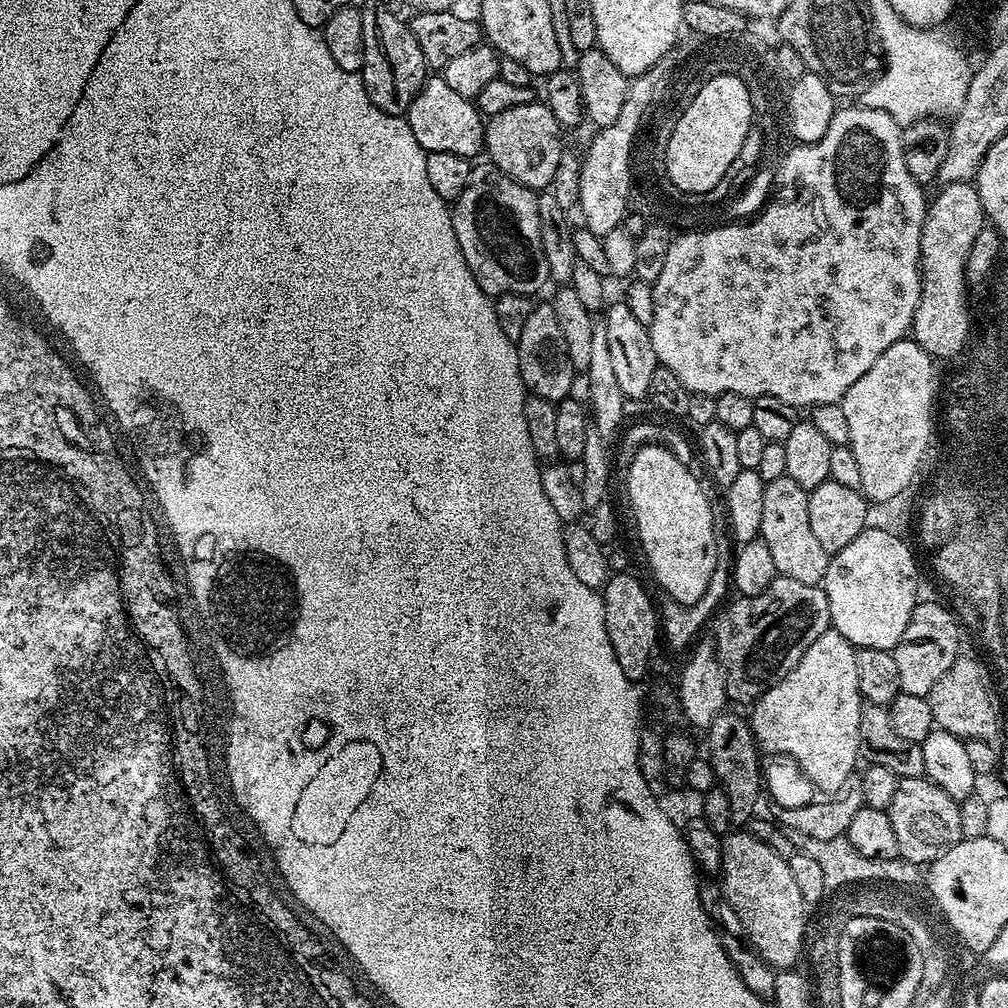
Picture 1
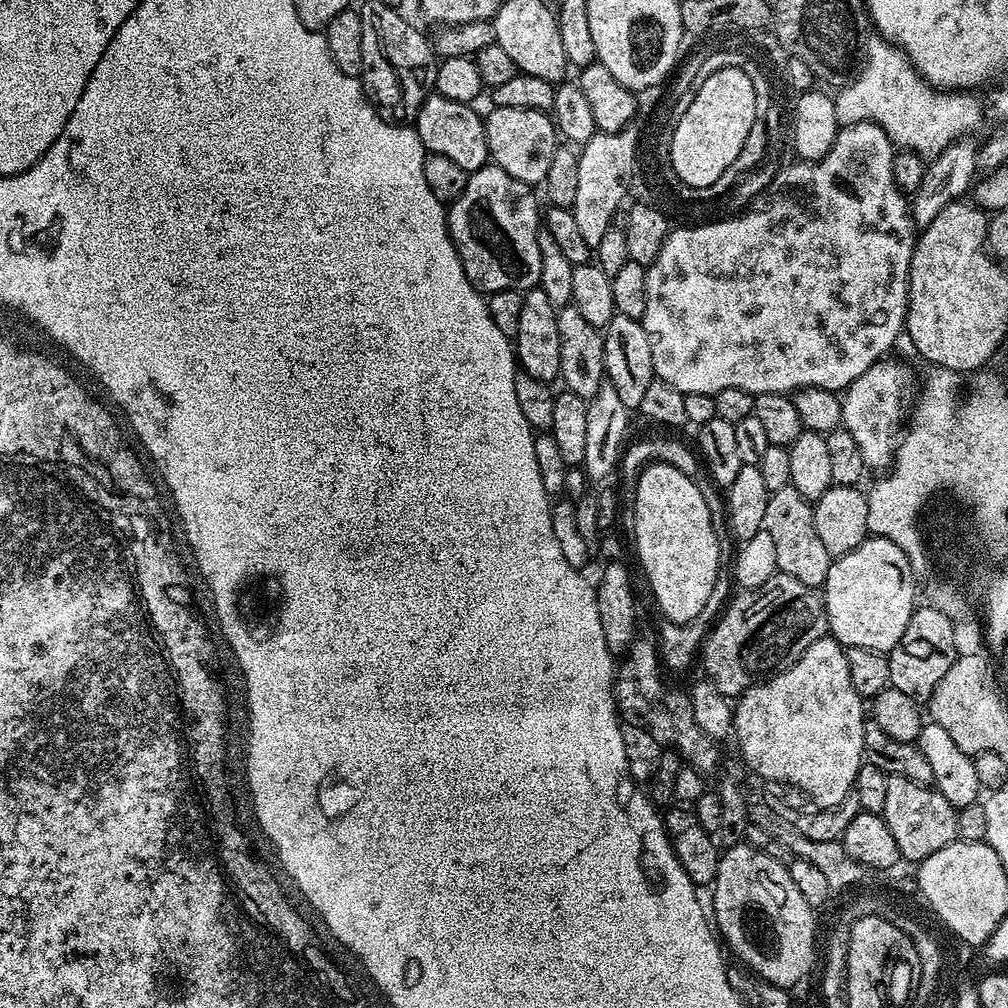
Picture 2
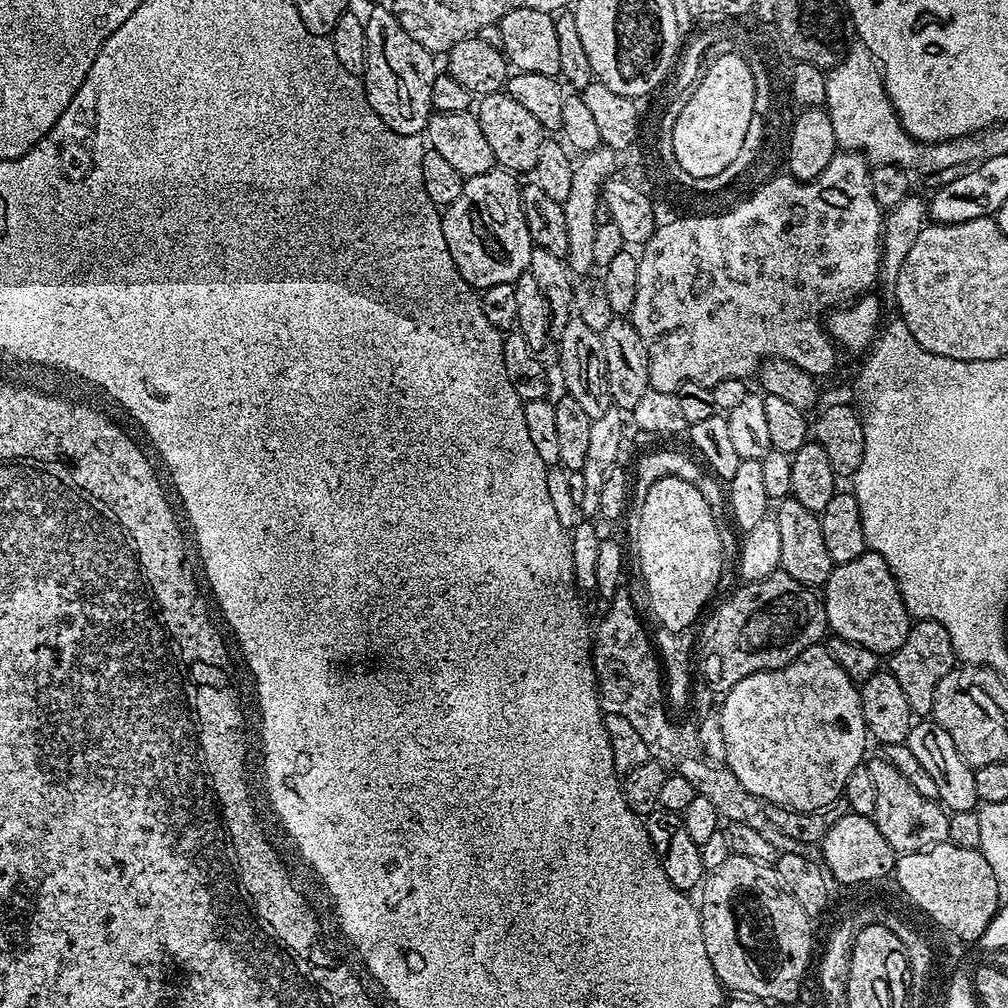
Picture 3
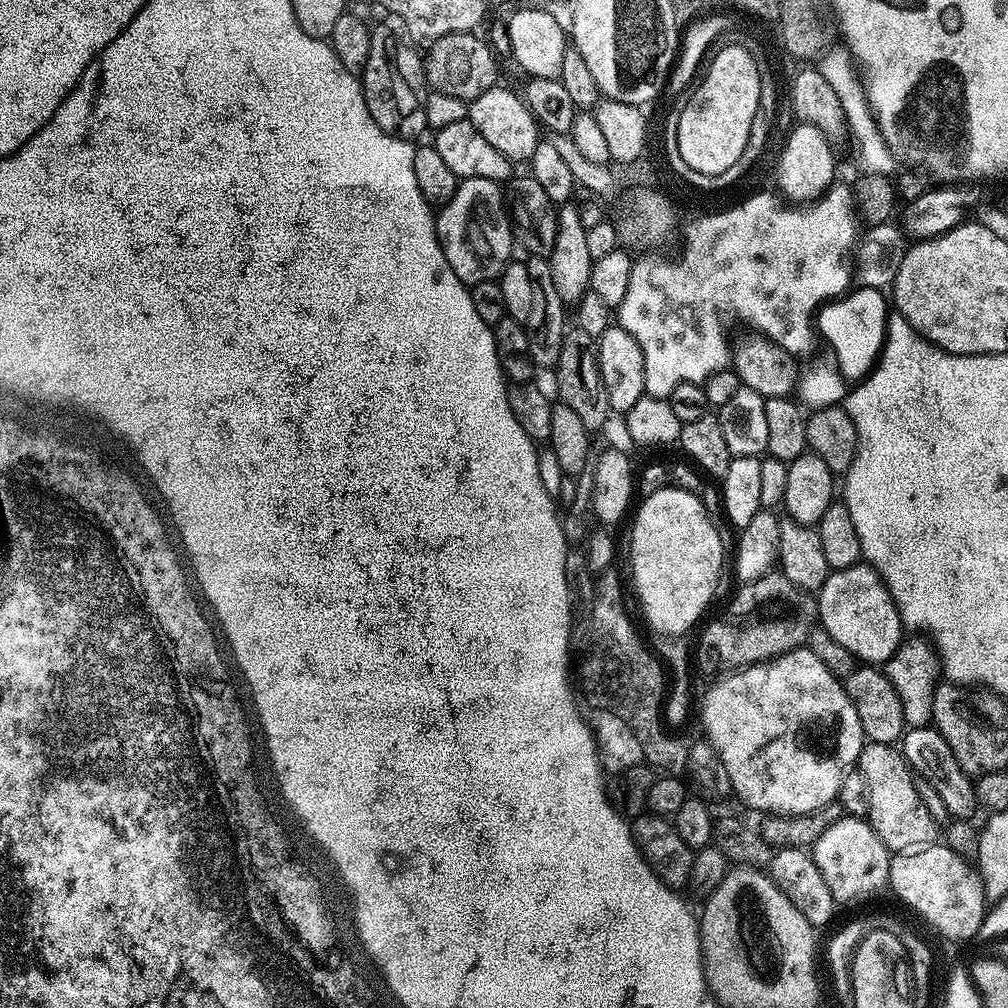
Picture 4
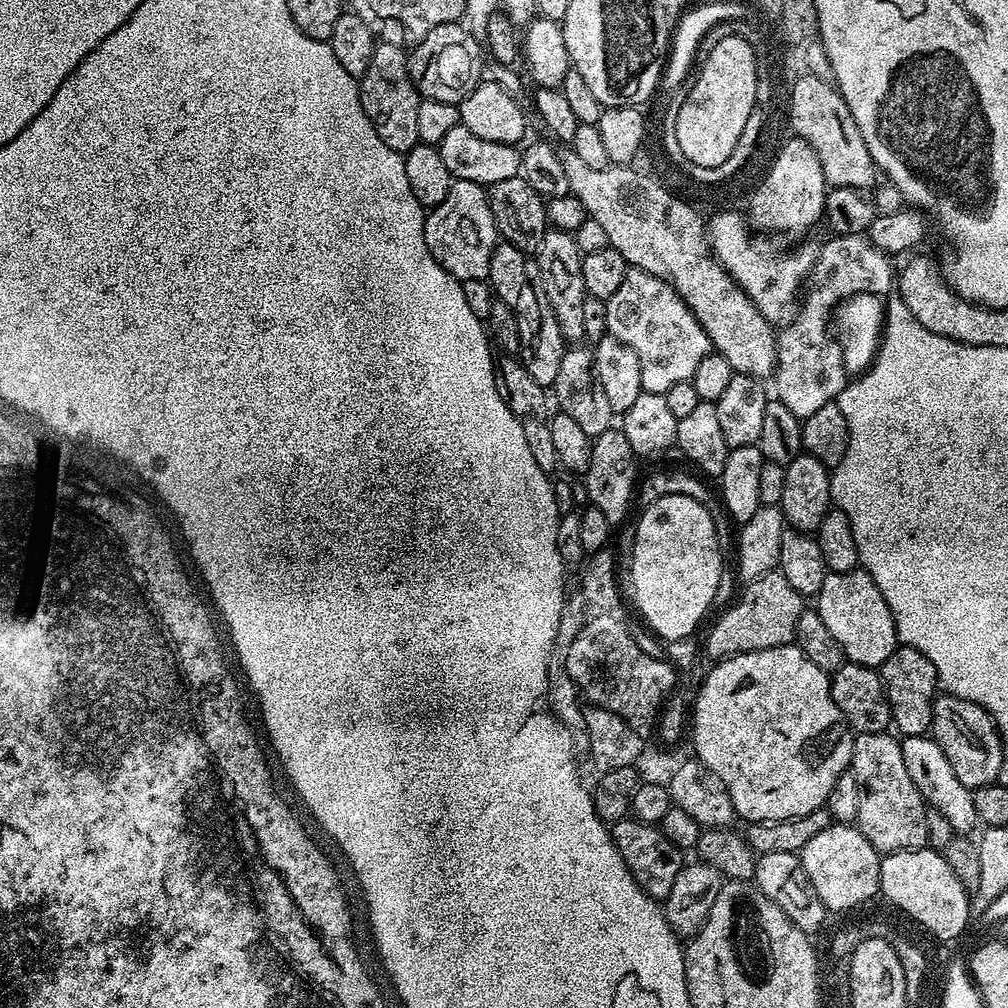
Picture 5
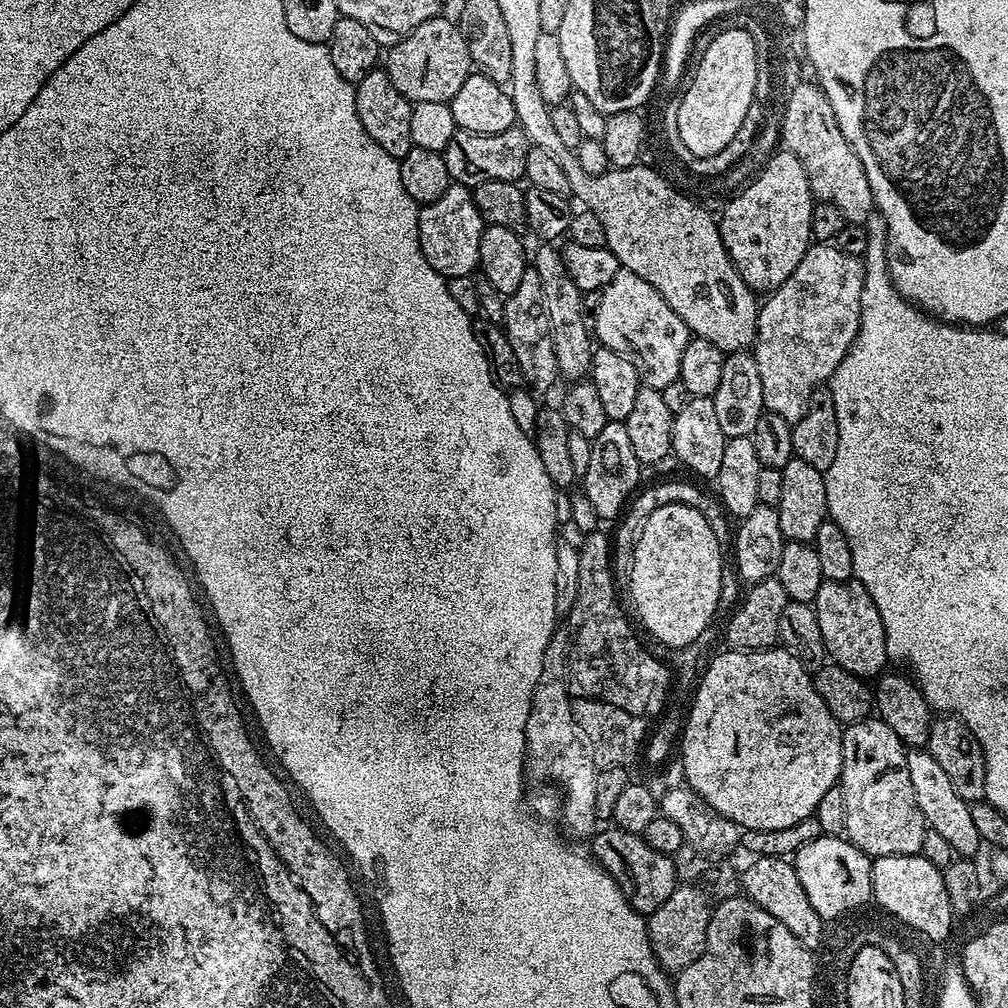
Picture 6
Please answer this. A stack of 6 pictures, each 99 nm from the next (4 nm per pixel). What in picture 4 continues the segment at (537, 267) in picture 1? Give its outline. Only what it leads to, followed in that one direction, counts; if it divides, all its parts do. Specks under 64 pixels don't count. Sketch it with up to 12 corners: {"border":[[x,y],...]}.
{"border":[[463,178],[437,213],[442,248],[514,248],[501,185]]}

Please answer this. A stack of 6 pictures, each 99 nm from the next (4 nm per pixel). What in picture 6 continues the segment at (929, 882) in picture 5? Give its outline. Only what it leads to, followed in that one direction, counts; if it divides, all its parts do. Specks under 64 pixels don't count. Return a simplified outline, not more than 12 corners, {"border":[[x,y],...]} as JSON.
{"border":[[877,856],[872,900],[932,936],[948,930],[944,873]]}

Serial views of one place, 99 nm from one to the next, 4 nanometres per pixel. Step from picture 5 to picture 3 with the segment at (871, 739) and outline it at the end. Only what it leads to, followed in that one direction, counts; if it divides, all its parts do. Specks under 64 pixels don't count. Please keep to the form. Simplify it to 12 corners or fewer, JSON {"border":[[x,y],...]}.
{"border":[[888,760],[872,819],[897,854],[947,841],[949,813]]}

